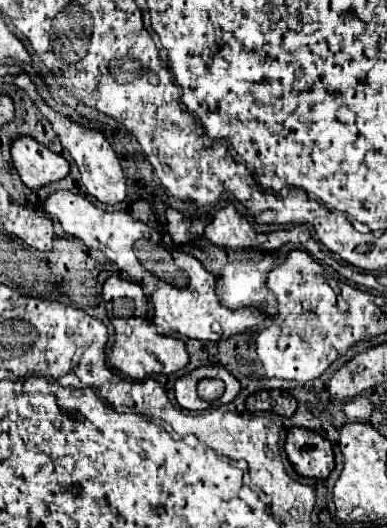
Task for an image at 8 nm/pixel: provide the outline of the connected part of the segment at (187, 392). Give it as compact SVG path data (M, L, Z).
M198 367L198 369L190 371L188 375L178 377L176 385L174 385L174 393L176 393L176 401L180 403L180 407L184 407L184 409L208 409L210 405L196 395L196 383L202 377L216 377L216 375L218 375L218 367Z

